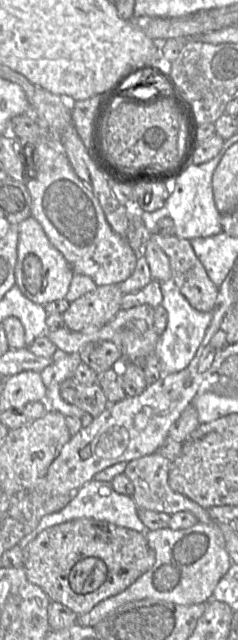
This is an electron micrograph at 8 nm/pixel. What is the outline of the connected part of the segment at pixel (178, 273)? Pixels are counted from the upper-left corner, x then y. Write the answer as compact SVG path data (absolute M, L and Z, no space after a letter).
M151 233L150 239L154 240L169 258L172 284L195 309L213 312L219 287L207 275L191 242L176 235L162 236L158 233Z

